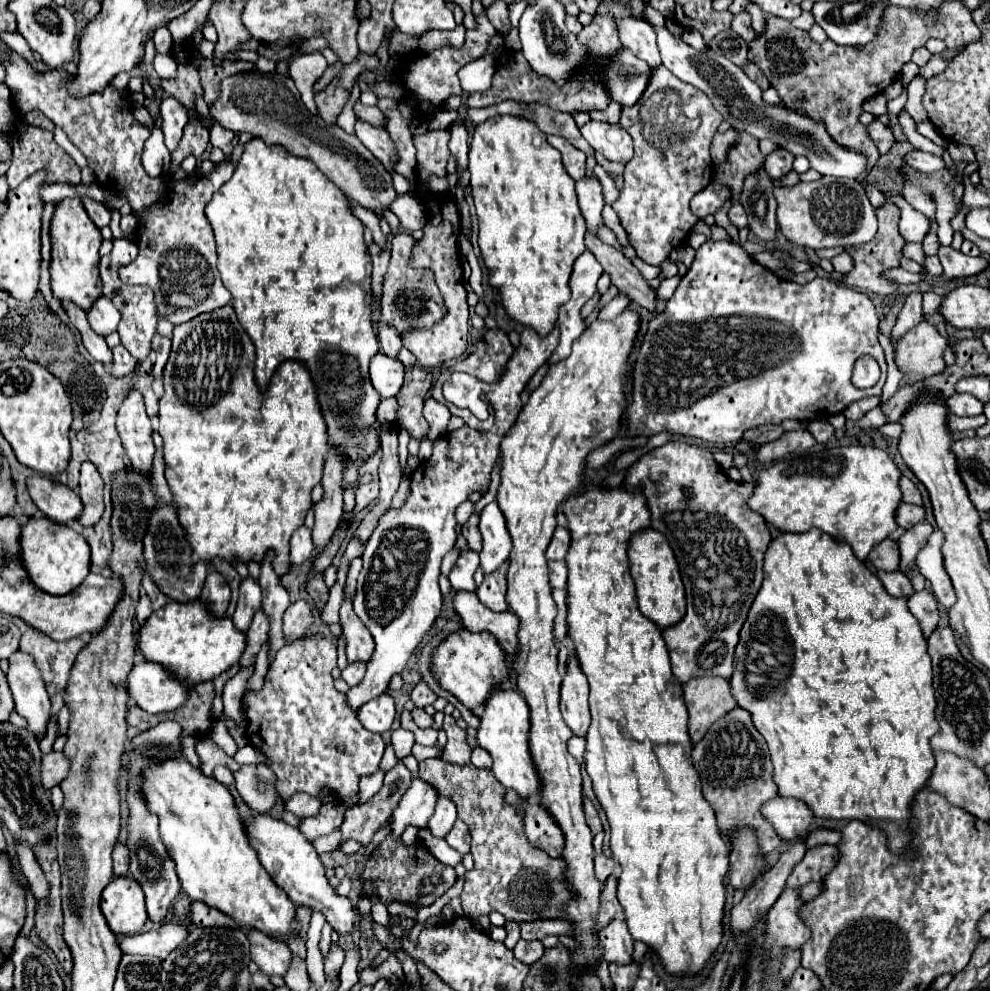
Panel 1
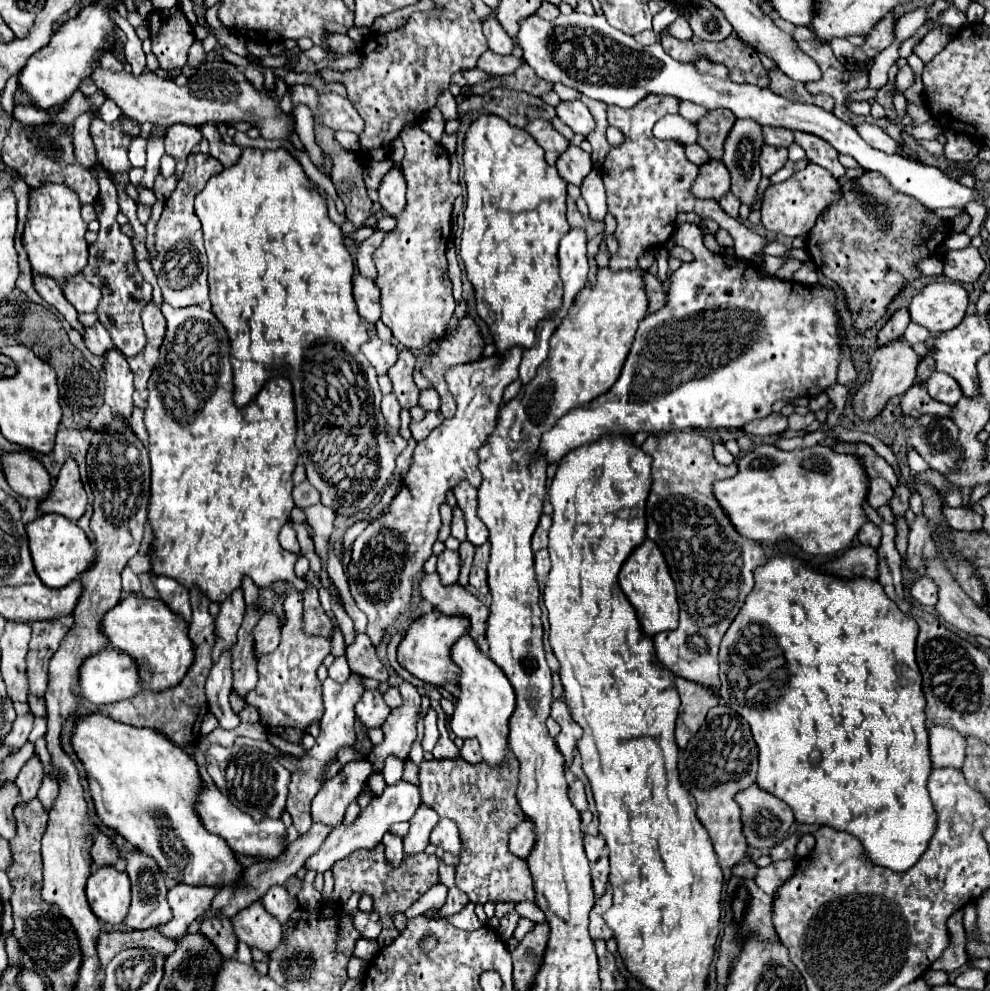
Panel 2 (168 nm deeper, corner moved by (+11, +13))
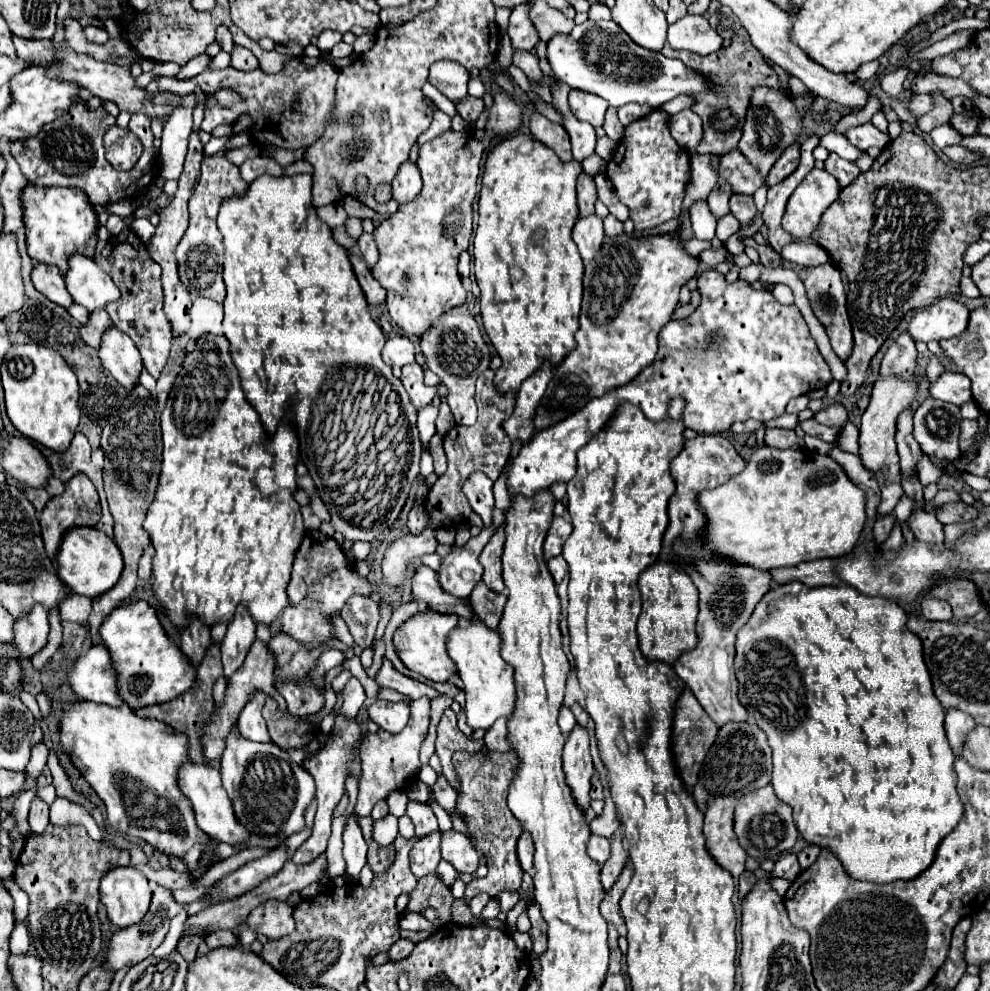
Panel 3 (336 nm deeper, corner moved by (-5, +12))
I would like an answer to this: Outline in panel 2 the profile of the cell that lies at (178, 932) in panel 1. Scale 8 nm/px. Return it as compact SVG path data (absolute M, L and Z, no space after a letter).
M176 884L168 892L168 902L172 906L174 918L168 924L158 926L158 930L164 936L170 936L170 938L182 936L186 932L186 928L190 926L190 922L196 920L198 916L202 916L210 908L210 904L212 904L218 890L220 888Z

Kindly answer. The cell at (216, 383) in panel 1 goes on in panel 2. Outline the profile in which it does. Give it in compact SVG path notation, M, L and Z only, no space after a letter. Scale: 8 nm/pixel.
M162 304L160 308L168 328L160 348L160 364L148 382L150 396L144 412L152 466L148 502L148 522L154 536L150 542L152 574L174 578L188 590L196 586L210 602L218 604L242 586L244 576L250 576L256 588L286 580L303 592L307 582L294 574L294 564L300 554L286 552L278 542L278 532L294 508L292 470L298 460L298 450L294 444L296 416L292 386L286 378L278 376L262 388L256 400L238 410L232 400L230 340L212 310L200 306L178 310L170 304Z

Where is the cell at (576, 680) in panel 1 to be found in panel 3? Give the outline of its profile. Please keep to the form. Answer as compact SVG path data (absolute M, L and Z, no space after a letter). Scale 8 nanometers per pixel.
M576 723L564 745L564 775L576 803L586 809L590 805L590 777L594 775L590 757L590 735L588 727Z

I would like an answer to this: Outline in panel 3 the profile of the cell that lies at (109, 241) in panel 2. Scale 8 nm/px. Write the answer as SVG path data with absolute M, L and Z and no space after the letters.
M122 231L108 239L104 251L94 255L94 261L104 269L116 287L120 289L120 299L106 305L106 311L116 329L126 333L136 347L140 349L144 367L148 373L158 379L160 371L166 365L168 351L172 345L172 329L168 319L162 313L162 285L160 285L160 265L148 257L146 245L134 231Z

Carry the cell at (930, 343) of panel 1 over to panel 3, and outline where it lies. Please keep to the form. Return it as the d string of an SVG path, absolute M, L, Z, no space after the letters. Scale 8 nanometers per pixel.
M890 375L890 377L878 377L878 381L874 383L872 389L872 397L870 397L870 405L866 409L866 413L862 415L862 427L860 427L860 459L864 463L864 467L868 467L870 471L874 471L878 483L880 483L880 491L882 491L882 501L878 505L882 515L888 515L894 511L896 503L902 497L902 475L900 475L900 465L898 465L898 453L896 453L896 421L898 415L908 409L918 395L918 381L916 377L906 379L900 375Z

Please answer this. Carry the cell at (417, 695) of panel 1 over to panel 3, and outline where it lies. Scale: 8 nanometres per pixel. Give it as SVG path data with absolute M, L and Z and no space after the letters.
M420 697L416 701L410 703L410 721L408 725L396 733L390 735L386 731L378 731L378 733L366 733L364 739L360 741L360 761L362 761L362 777L360 777L360 793L358 793L358 803L356 803L356 815L358 817L370 817L372 807L380 801L386 799L388 793L392 789L406 789L410 781L416 779L416 773L420 771L420 745L424 741L424 737L428 735L428 725L430 725L430 699L428 697Z

